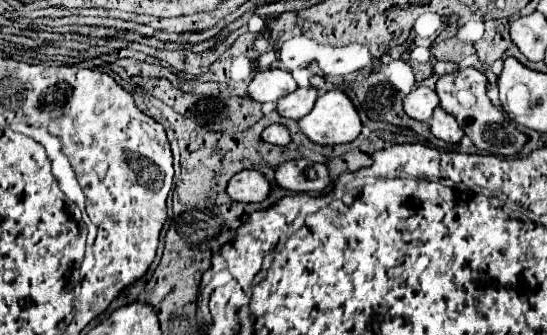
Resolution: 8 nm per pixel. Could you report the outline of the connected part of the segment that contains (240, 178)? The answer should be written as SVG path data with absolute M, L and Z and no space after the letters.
M241 170L231 176L225 192L237 202L261 202L269 194L269 182L257 170Z

